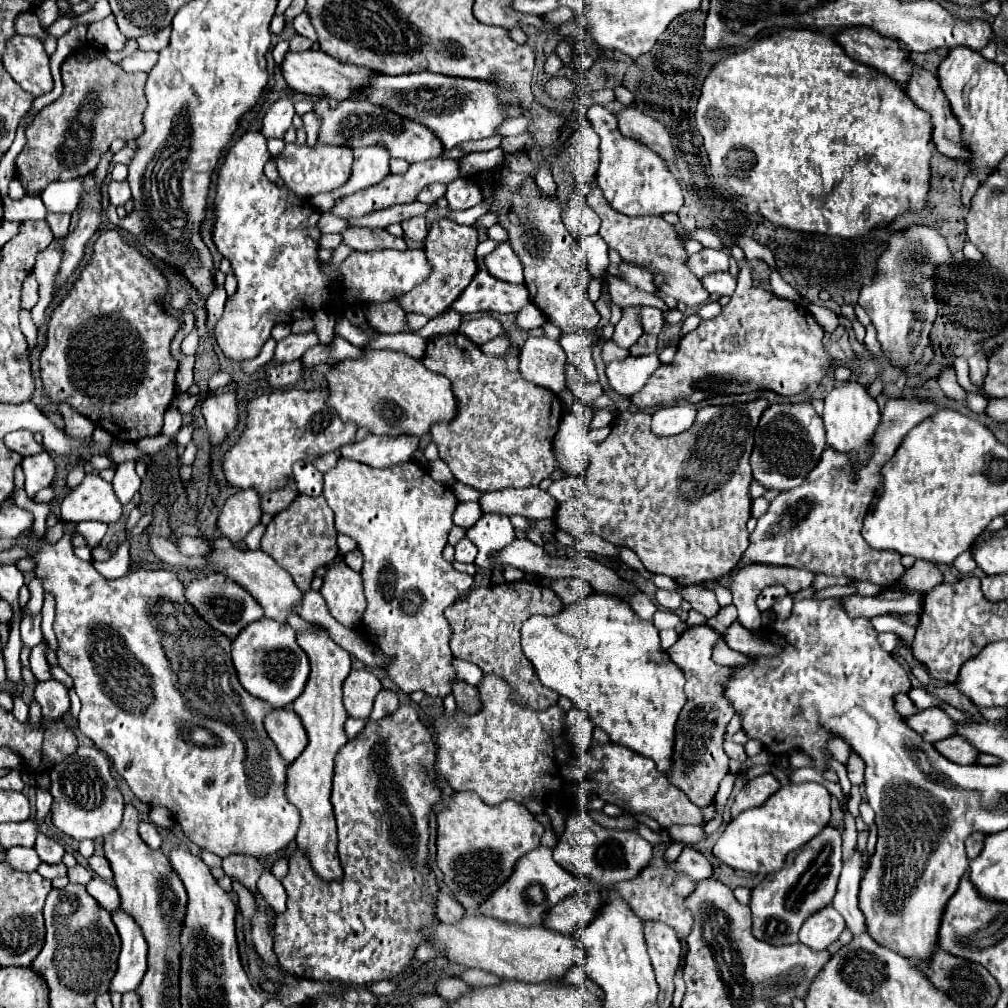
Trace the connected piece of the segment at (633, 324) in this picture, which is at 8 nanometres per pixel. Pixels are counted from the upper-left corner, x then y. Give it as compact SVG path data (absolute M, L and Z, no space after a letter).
M626 307L622 309L622 318L615 325L615 333L613 333L613 341L619 347L629 349L639 337L643 335L643 327L641 324L641 314L638 307Z

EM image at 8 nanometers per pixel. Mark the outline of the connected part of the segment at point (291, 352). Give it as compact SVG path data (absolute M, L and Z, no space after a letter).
M315 331L305 333L305 335L287 335L283 341L277 343L275 347L275 355L273 355L273 363L289 363L295 359L301 359L301 355L319 343L319 337Z

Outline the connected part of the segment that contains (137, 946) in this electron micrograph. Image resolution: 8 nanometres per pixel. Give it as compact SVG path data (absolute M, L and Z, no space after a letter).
M123 909L113 915L113 923L121 937L121 953L117 961L117 973L111 979L109 991L117 991L123 995L135 991L135 987L141 983L145 975L147 947L137 923L133 923L133 919L129 919L129 915L125 915Z

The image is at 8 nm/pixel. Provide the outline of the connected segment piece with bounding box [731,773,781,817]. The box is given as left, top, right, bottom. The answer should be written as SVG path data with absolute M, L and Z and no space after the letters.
M769 773L759 775L755 779L749 779L747 785L735 797L735 803L731 807L731 817L737 817L745 809L761 807L779 787L781 787L779 781L773 775L769 775Z

